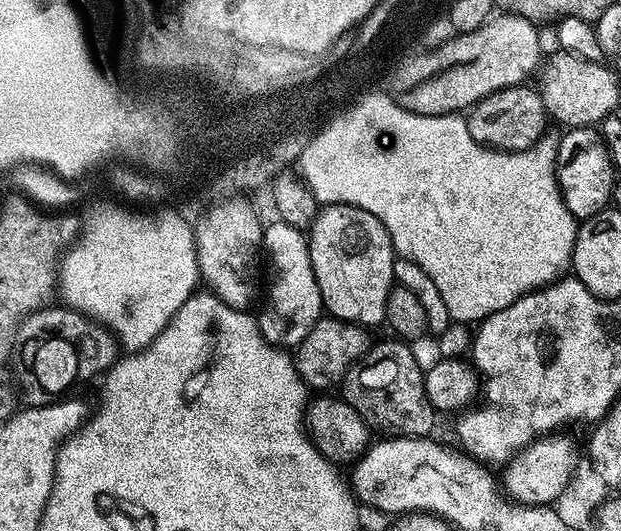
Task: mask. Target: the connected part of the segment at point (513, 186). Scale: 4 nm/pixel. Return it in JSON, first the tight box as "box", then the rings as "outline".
{"box":[299,97,579,323],"outline":[[[385,97],[374,98],[366,106],[361,104],[357,109],[341,109],[324,128],[314,134],[299,158],[299,177],[305,188],[313,193],[322,206],[357,205],[363,211],[371,211],[371,215],[375,215],[375,219],[383,223],[389,238],[393,240],[394,254],[398,258],[416,262],[419,267],[423,267],[423,271],[427,271],[427,276],[431,283],[435,283],[439,296],[443,298],[443,304],[447,306],[450,318],[457,323],[480,323],[486,317],[495,315],[495,311],[511,307],[511,303],[515,303],[515,299],[525,293],[532,293],[542,285],[558,280],[570,268],[579,222],[571,215],[571,211],[567,211],[561,198],[561,188],[557,185],[557,143],[556,136],[546,135],[527,150],[502,152],[500,149],[485,148],[471,137],[464,116],[444,113],[442,117],[428,117],[405,109],[395,99],[387,101]]]}

